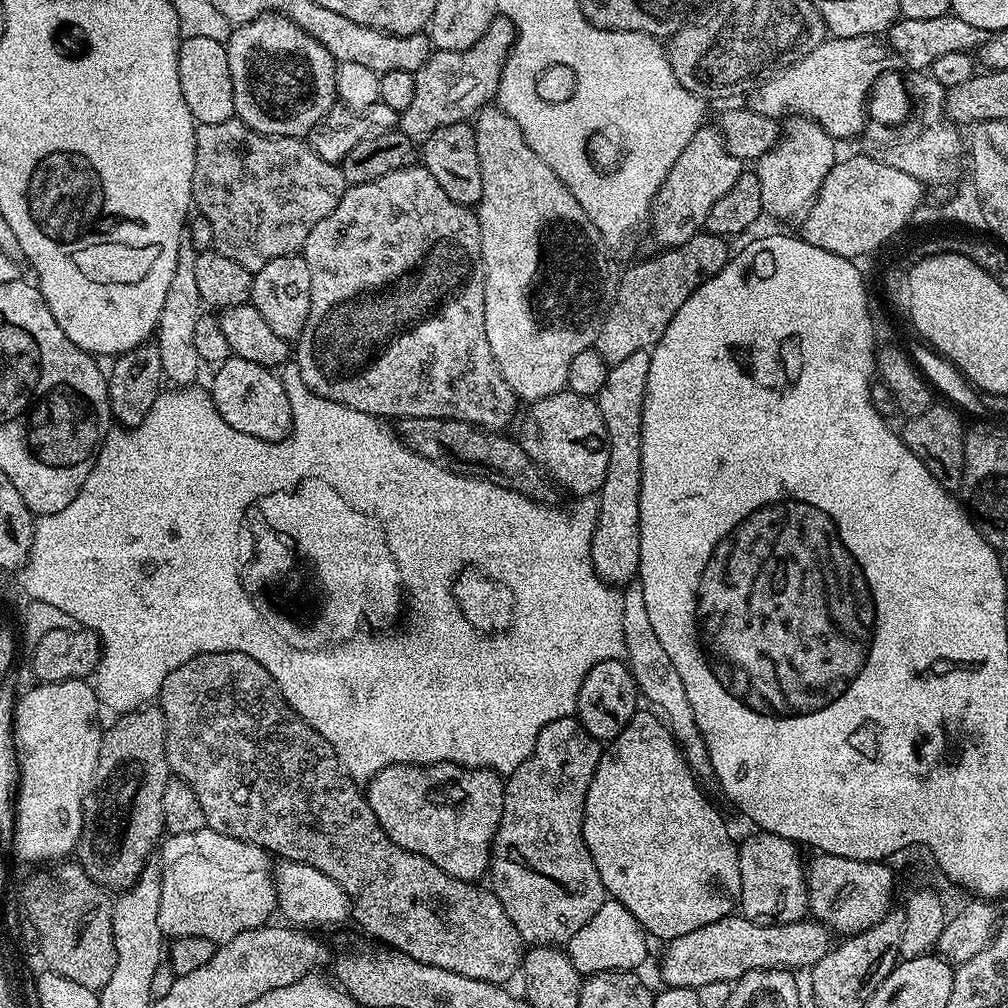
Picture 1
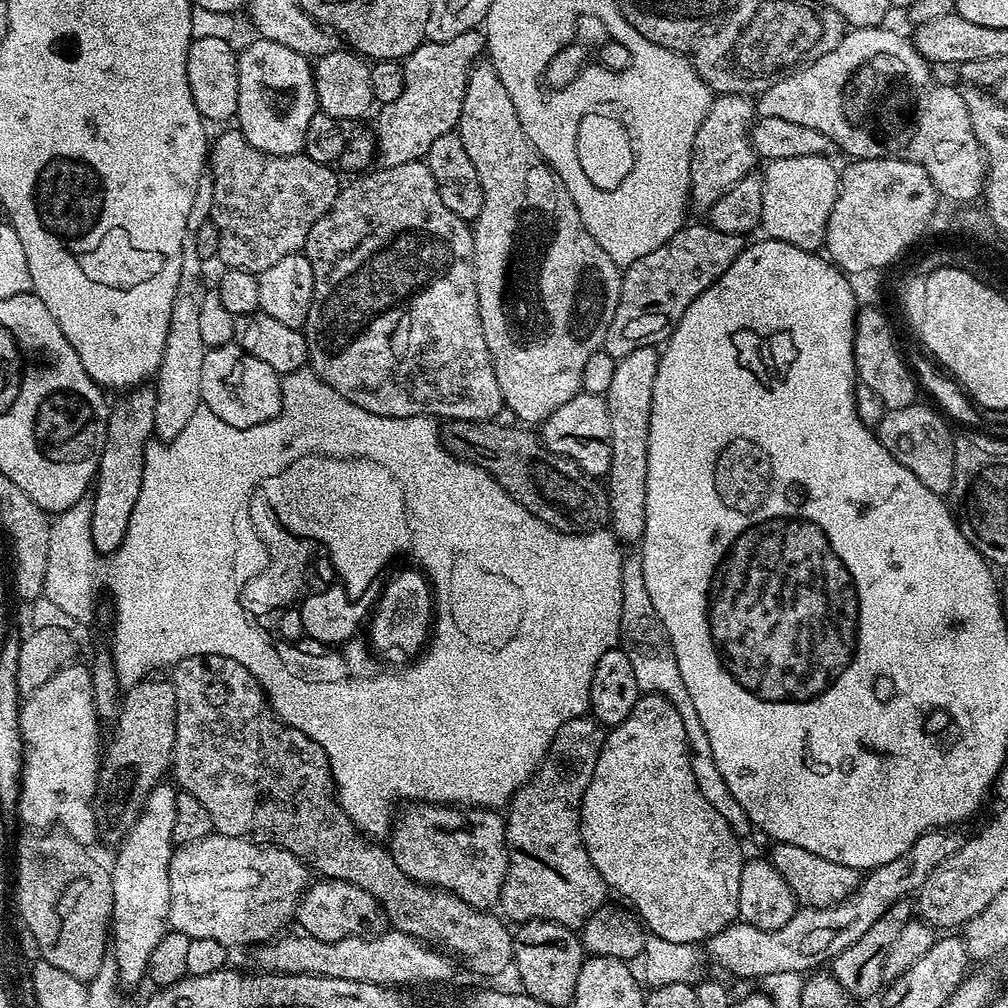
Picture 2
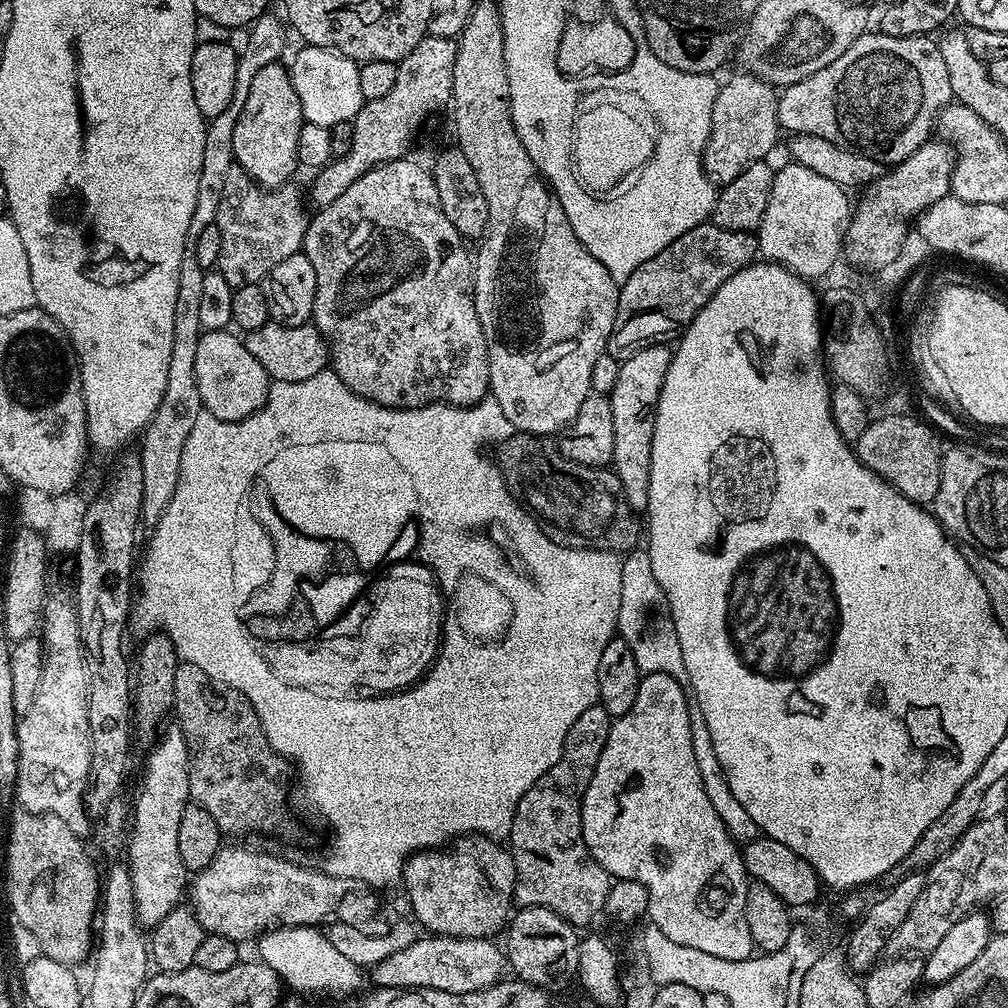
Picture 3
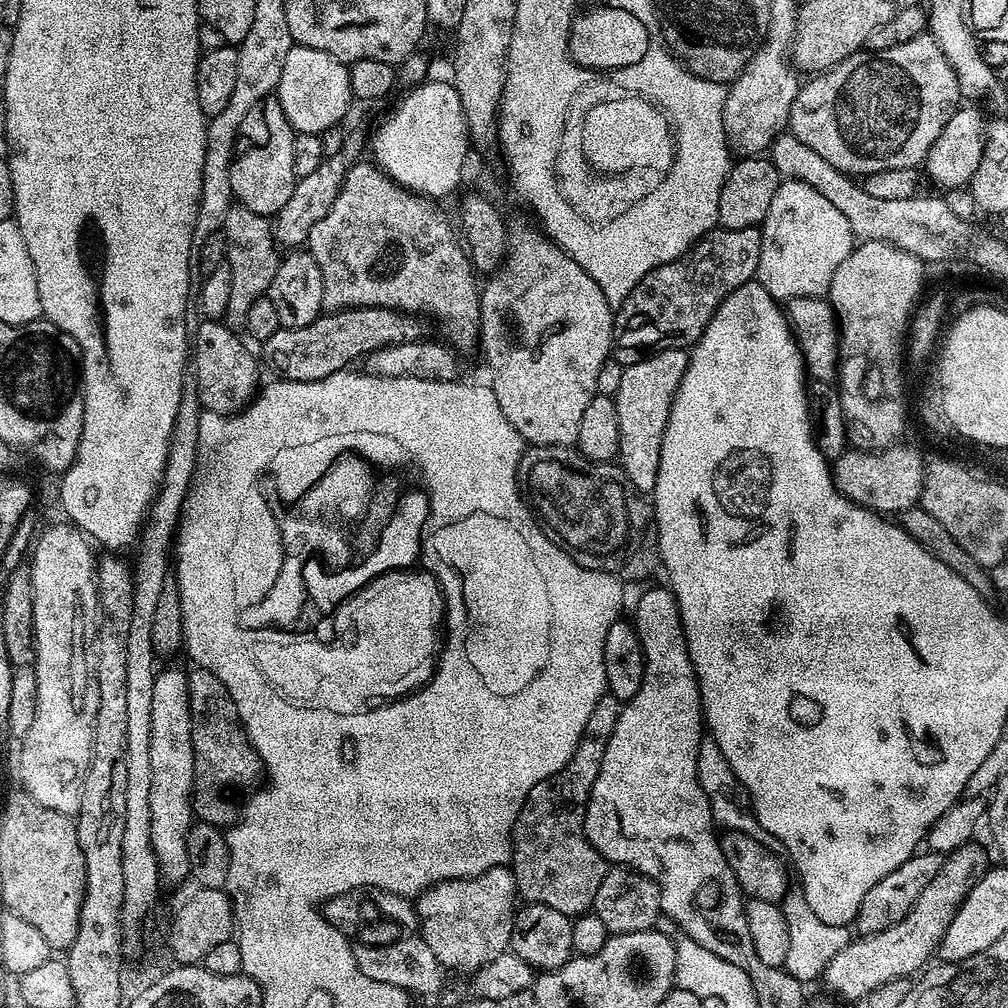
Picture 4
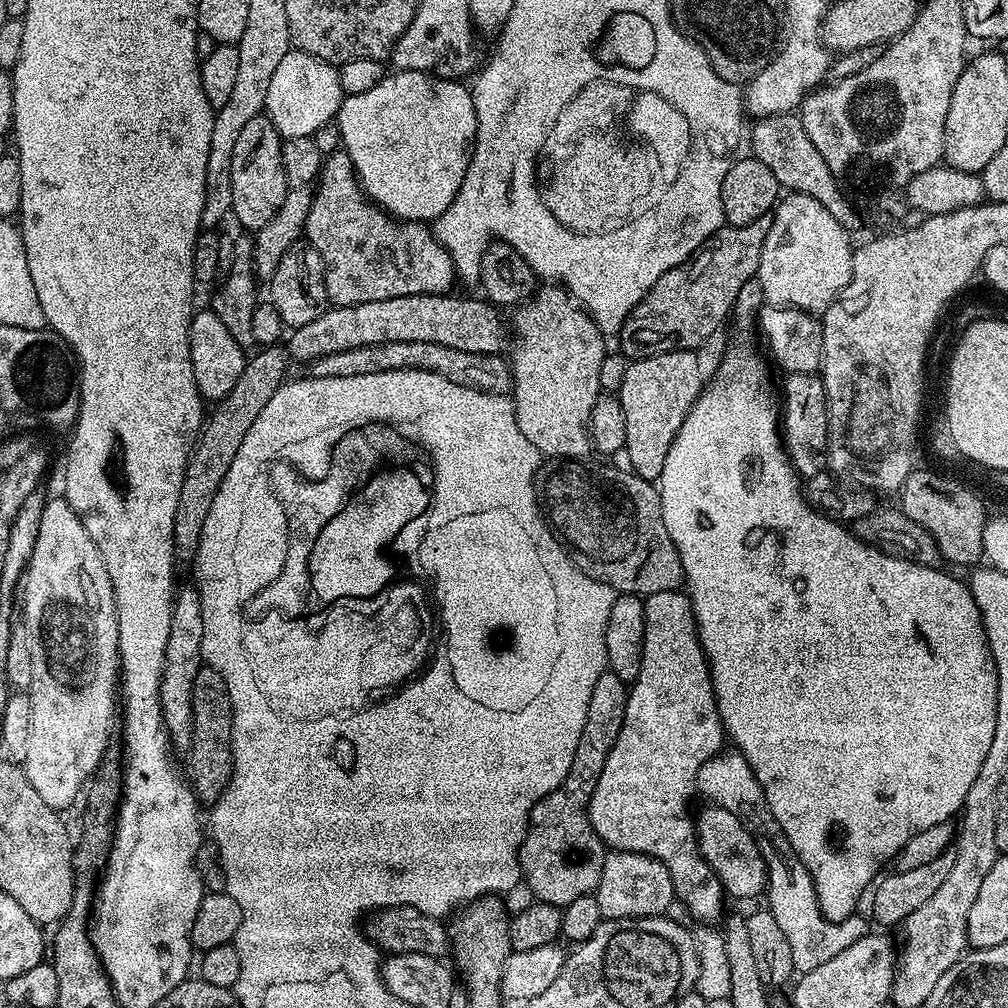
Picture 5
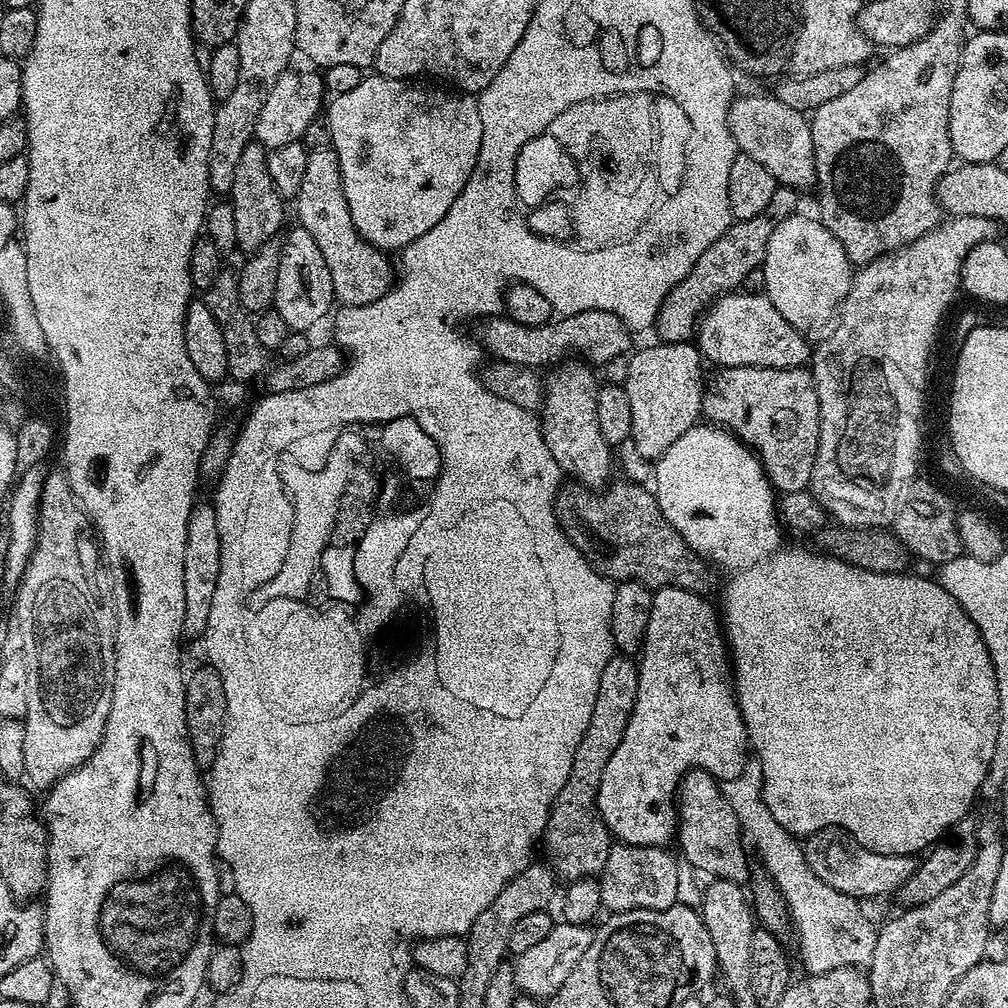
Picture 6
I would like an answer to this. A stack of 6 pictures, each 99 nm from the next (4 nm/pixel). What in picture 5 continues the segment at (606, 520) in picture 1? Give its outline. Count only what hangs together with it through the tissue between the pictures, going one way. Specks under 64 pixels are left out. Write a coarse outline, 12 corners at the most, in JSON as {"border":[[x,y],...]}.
{"border":[[699,355],[631,361],[618,393],[623,455],[659,481],[700,397]]}

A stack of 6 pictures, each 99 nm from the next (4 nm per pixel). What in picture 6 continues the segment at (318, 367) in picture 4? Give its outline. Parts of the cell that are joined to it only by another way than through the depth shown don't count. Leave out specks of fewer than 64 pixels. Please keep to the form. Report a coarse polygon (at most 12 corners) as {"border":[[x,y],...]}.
{"border":[[606,310],[533,328],[487,317],[478,343],[497,361],[547,369],[569,358],[603,366],[633,333]]}

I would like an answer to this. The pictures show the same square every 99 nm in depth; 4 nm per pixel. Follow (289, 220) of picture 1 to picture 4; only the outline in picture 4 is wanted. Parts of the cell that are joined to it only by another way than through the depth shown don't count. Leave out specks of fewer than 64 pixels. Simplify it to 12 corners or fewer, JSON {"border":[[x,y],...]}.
{"border":[[233,206],[222,231],[231,291],[243,325],[282,259],[272,220]]}

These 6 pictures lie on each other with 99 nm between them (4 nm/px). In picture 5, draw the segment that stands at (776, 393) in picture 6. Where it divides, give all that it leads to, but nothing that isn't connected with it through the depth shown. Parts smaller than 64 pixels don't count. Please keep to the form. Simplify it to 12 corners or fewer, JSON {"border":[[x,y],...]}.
{"border":[[787,373],[782,439],[797,476],[828,468],[817,373]]}

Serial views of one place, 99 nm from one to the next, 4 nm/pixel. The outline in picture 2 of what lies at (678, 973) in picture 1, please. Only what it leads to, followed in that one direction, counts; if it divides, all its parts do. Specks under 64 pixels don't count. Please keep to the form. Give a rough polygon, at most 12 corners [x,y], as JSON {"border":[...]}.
{"border":[[922,834],[848,899],[801,907],[767,932],[729,924],[706,941],[736,976],[808,974],[854,946],[960,849]]}

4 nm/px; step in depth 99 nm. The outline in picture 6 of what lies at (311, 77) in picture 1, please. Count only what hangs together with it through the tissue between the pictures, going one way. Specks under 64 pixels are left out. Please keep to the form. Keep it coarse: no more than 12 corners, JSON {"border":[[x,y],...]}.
{"border":[[247,144],[234,169],[234,234],[245,253],[277,239],[285,201],[268,153]]}

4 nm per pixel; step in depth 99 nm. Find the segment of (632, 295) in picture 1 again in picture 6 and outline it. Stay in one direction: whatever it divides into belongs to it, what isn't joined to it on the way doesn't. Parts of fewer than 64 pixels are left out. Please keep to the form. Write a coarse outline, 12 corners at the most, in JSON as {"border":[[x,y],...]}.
{"border":[[777,186],[760,216],[733,222],[666,294],[654,332],[695,337],[719,296],[763,265],[797,189]]}

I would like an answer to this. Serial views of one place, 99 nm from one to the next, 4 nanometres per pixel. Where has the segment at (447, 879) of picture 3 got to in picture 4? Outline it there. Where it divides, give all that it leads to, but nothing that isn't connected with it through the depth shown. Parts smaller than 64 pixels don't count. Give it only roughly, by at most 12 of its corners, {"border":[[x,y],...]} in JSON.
{"border":[[508,866],[441,880],[415,901],[445,969],[474,974],[509,951]]}

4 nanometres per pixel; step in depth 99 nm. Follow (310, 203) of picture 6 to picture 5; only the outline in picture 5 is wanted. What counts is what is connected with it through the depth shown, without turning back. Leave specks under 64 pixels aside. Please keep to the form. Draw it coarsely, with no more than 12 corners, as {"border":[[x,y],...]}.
{"border":[[327,153],[304,236],[336,306],[448,294],[424,222],[365,196]]}

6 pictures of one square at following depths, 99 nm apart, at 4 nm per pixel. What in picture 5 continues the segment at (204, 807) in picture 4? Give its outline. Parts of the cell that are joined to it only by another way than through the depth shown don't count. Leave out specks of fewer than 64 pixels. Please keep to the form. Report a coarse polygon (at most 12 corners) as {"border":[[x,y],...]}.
{"border":[[194,678],[192,791],[216,803],[232,777],[232,703],[226,682]]}

